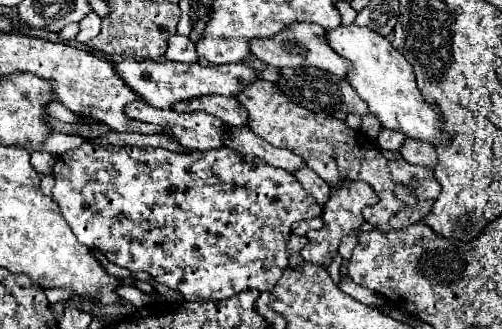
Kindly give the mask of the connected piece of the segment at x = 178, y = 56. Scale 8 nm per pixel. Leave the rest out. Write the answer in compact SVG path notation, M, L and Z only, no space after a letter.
M174 34L174 36L168 38L168 50L166 50L164 58L170 60L170 62L184 62L184 64L198 62L194 42L188 36L182 36L182 34Z

